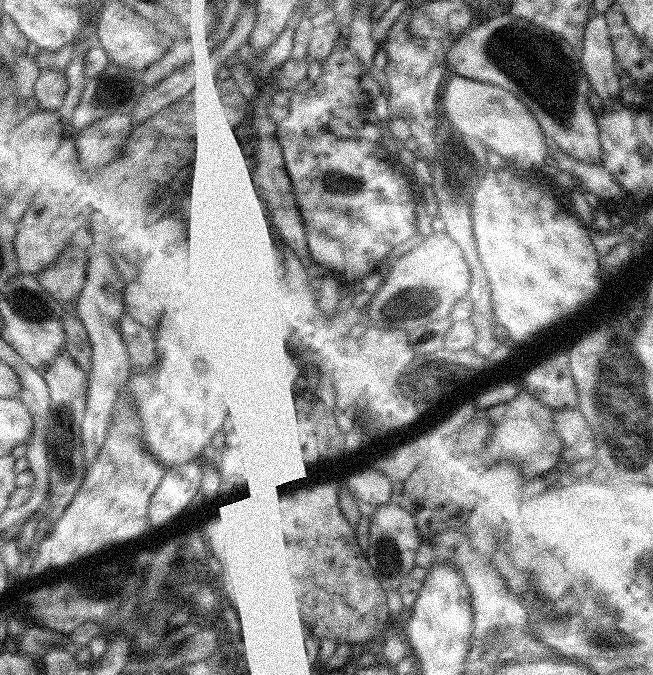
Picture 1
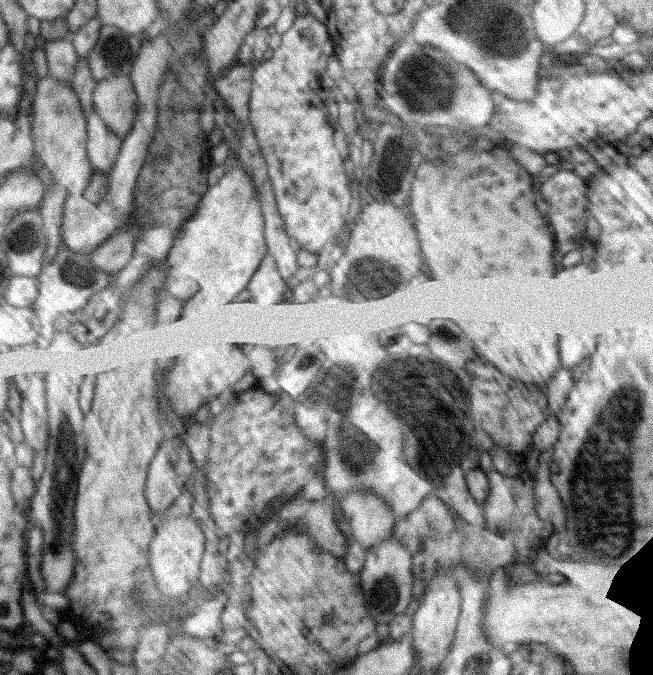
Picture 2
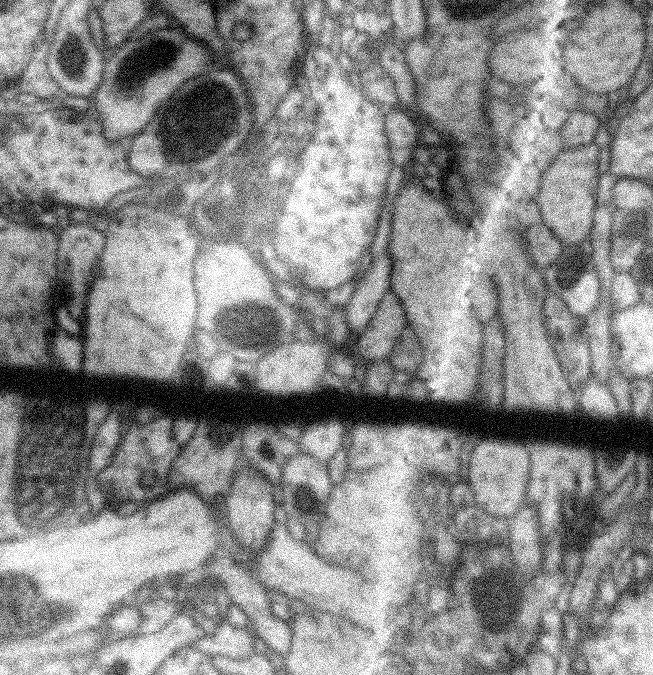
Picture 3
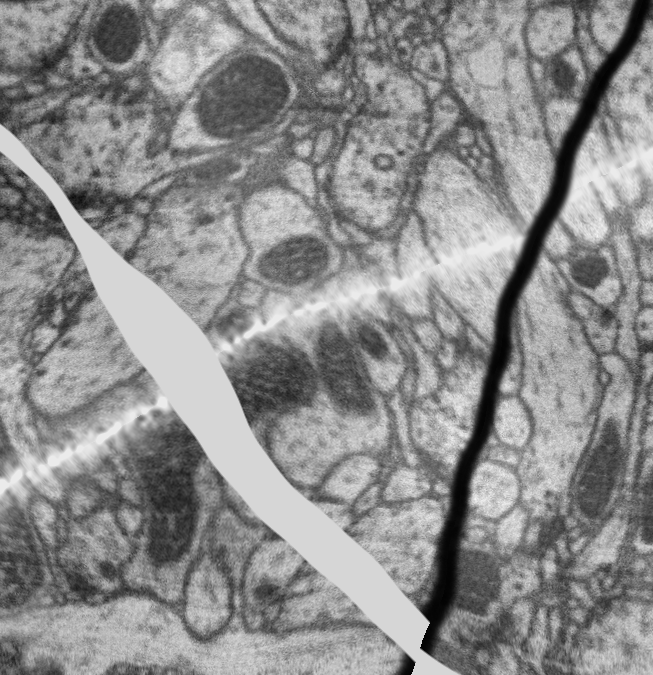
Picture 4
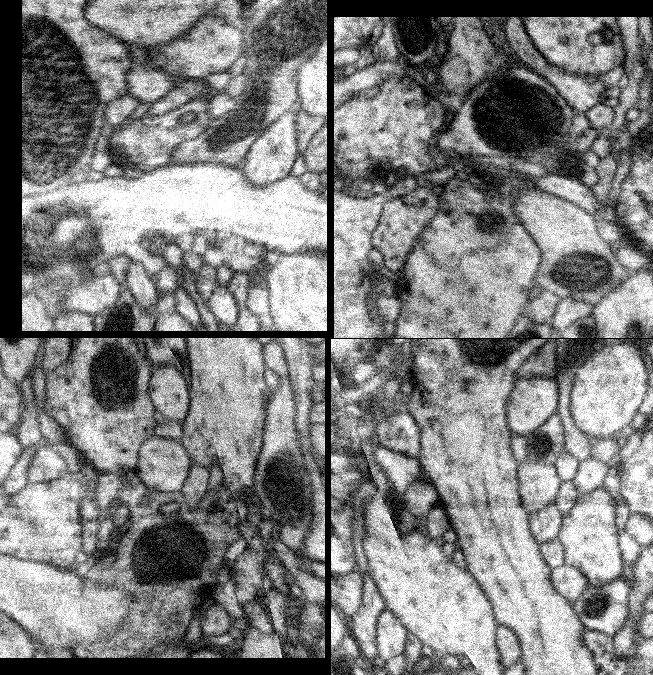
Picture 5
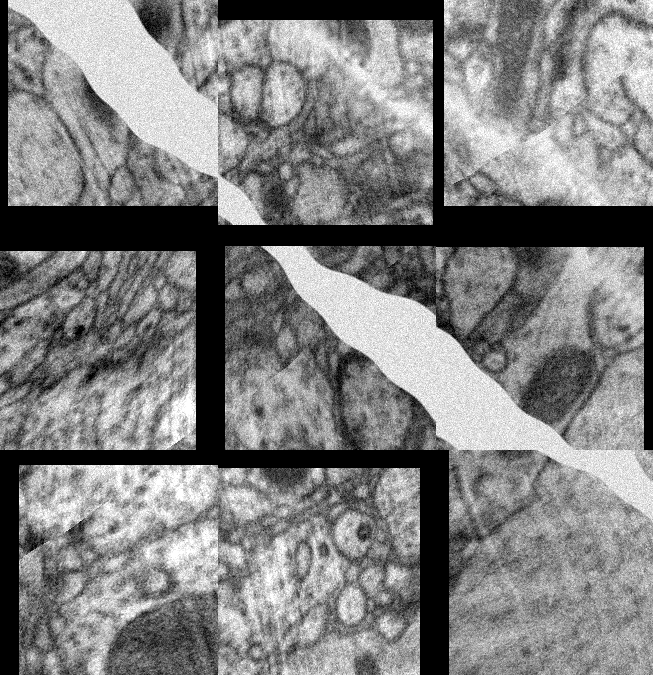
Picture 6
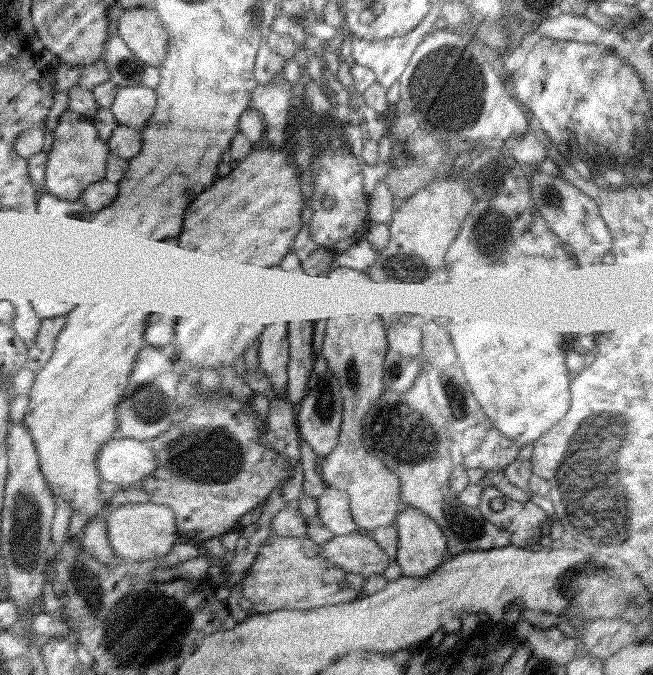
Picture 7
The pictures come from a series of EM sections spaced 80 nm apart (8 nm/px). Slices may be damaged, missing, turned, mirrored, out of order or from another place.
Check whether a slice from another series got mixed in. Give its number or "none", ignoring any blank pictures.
6

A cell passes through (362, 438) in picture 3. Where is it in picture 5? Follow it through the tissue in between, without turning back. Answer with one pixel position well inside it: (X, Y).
(47, 465)

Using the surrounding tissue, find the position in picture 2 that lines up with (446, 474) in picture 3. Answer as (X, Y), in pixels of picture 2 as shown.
(225, 543)

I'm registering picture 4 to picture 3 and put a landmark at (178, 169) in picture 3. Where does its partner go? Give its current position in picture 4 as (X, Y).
(228, 138)

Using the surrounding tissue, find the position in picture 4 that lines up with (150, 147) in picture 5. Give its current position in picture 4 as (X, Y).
(97, 568)

